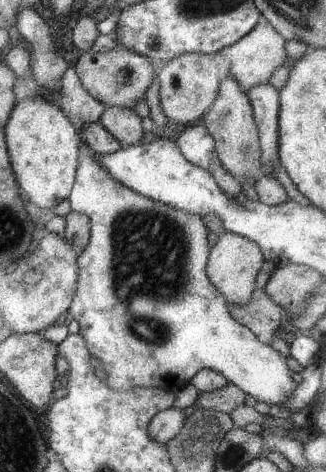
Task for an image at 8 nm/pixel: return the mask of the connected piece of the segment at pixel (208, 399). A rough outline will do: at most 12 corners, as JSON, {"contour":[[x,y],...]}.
{"contour":[[228,383],[198,392],[194,410],[229,414],[243,406],[245,393]]}

